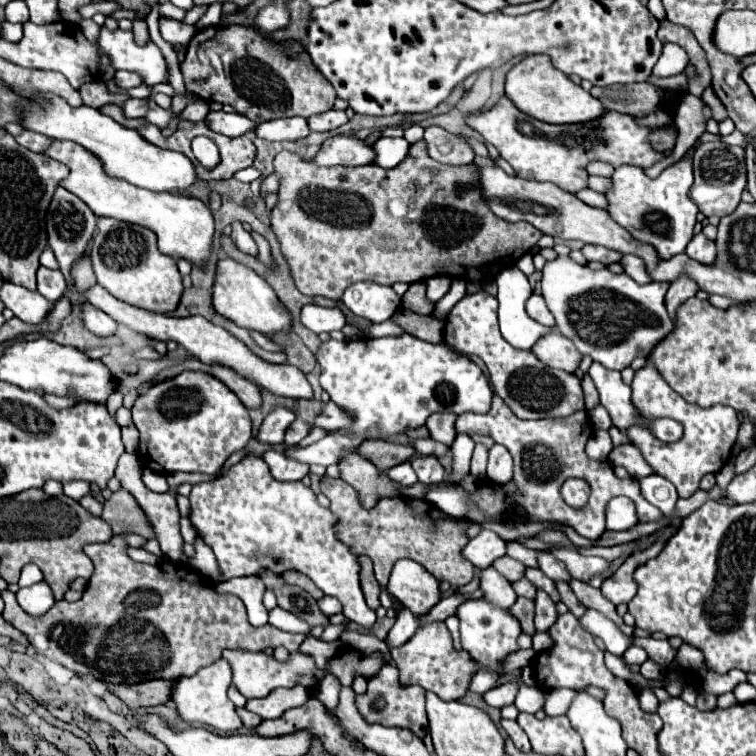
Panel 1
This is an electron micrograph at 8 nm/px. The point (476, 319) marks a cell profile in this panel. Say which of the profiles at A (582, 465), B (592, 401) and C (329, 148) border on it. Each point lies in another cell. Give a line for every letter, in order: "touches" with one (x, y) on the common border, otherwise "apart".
A: touches (529, 418)
B: touches (583, 394)
C: apart

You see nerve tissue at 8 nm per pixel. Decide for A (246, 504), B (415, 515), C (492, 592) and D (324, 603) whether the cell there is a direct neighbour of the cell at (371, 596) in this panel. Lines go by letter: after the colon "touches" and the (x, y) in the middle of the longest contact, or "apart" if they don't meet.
A: touches (360, 586)
B: touches (373, 568)
C: apart
D: apart

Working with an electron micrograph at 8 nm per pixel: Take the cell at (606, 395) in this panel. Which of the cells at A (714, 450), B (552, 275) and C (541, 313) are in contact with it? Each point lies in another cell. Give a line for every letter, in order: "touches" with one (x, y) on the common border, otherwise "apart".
A: touches (634, 408)
B: touches (605, 366)
C: apart

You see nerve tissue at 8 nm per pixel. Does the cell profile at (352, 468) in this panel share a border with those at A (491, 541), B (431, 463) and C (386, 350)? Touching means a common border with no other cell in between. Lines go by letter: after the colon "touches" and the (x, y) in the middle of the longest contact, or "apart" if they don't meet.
A: apart
B: apart
C: touches (342, 453)

